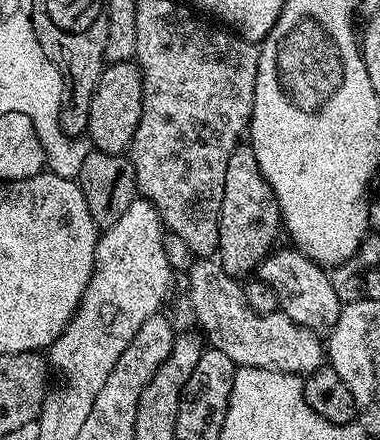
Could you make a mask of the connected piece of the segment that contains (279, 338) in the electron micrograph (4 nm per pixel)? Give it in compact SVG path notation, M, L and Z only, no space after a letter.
M196 258L187 270L189 289L185 291L193 307L196 324L208 344L225 351L236 366L275 369L279 373L306 375L324 368L325 345L320 334L309 331L278 311L259 313L245 299L243 285L220 267L214 258Z

